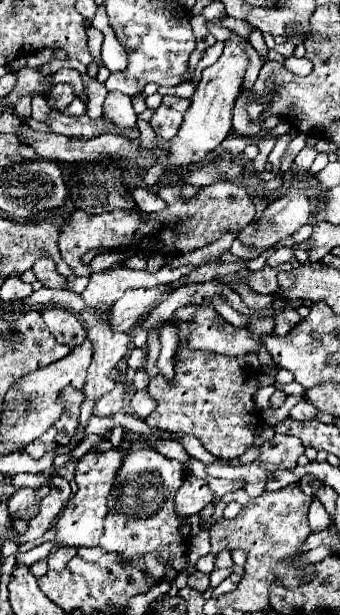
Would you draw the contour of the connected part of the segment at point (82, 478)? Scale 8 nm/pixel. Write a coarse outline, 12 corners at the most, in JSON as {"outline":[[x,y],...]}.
{"outline":[[125,451],[77,459],[79,491],[57,519],[57,541],[17,557],[33,565],[57,547],[95,547]]}

